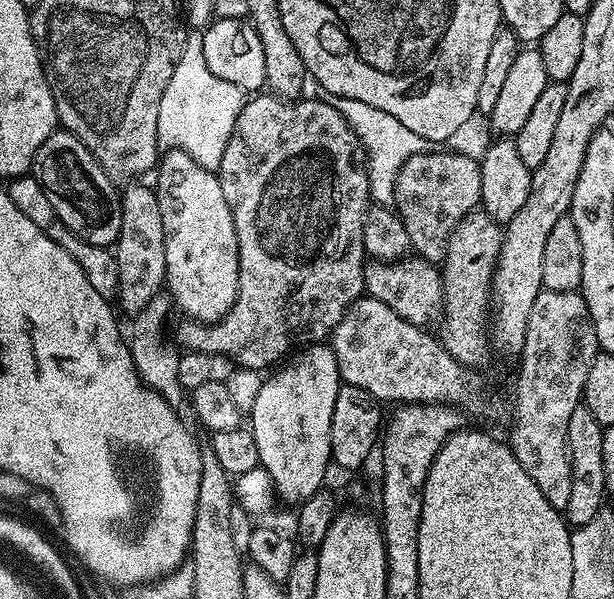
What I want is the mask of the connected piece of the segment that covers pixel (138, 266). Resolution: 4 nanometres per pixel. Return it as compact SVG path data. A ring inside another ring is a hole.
M134 180L120 191L121 223L115 243L115 253L119 264L119 288L116 305L121 305L122 315L136 316L147 308L156 294L165 286L165 233L163 215L159 212L159 200L152 185L144 186L144 181Z

